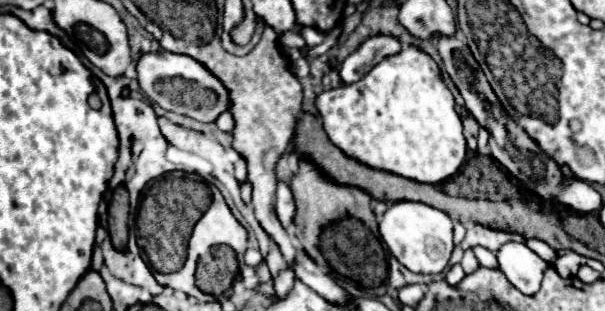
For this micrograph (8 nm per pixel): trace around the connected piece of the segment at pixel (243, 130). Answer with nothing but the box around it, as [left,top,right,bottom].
[162,27,302,269]

